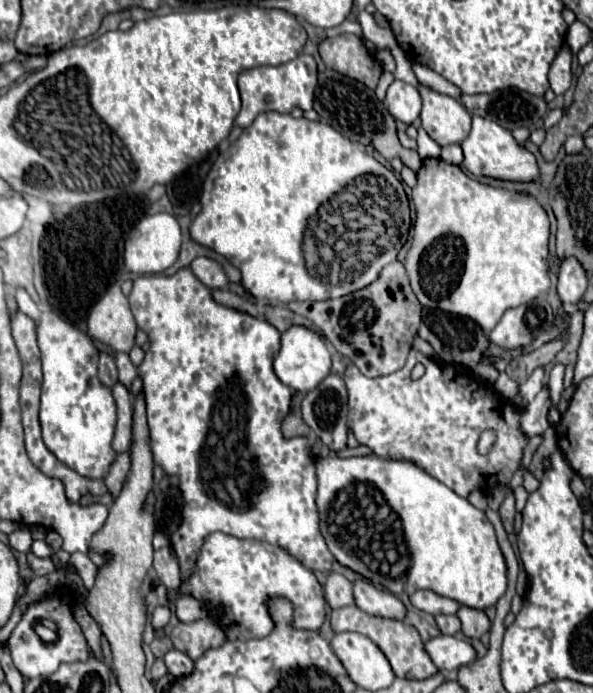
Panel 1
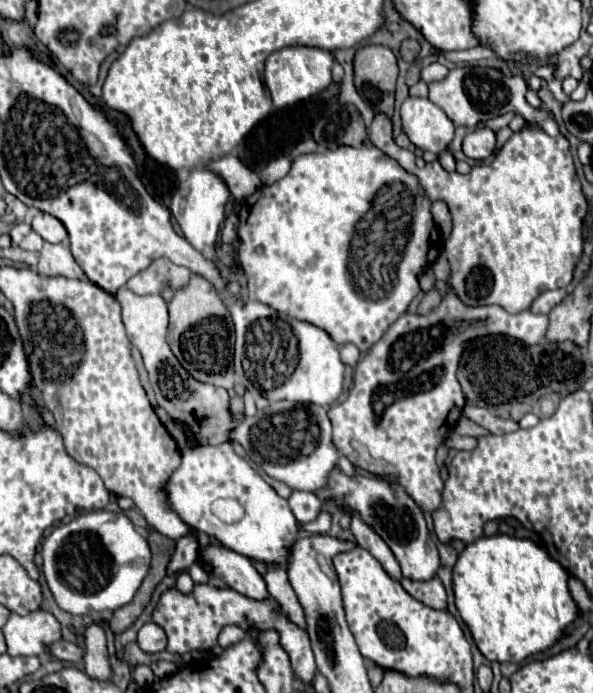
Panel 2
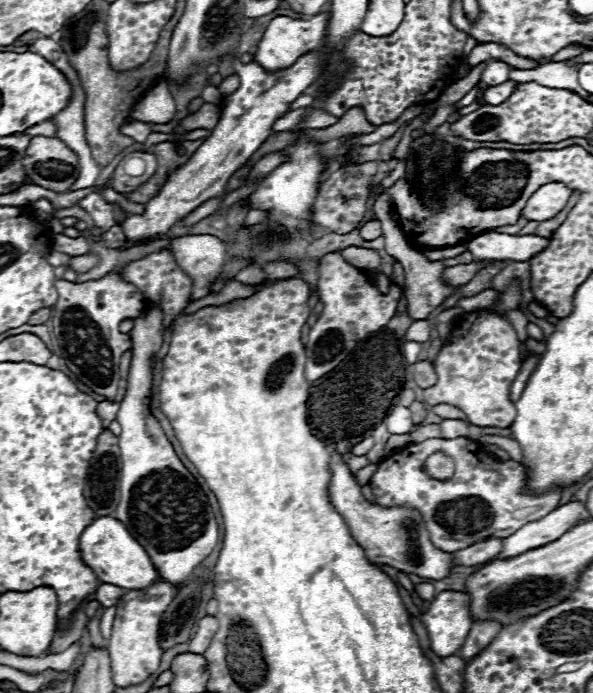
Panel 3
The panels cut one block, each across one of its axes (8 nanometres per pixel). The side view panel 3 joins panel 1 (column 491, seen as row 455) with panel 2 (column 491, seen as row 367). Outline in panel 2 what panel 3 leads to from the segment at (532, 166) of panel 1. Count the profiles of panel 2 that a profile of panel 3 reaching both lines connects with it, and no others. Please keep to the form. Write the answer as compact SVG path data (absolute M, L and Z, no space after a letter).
M478 128L474 132L468 132L462 142L464 154L472 160L490 158L494 154L494 146L496 146L496 134L490 128Z

